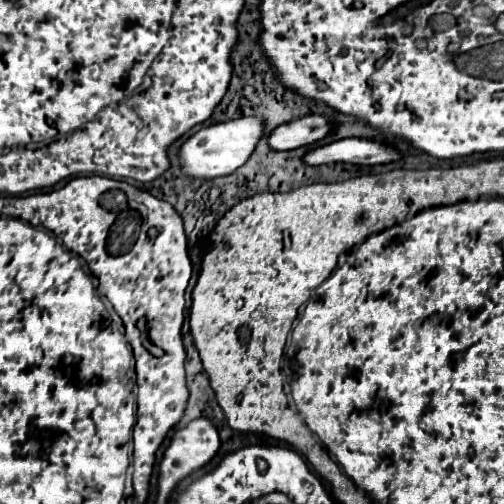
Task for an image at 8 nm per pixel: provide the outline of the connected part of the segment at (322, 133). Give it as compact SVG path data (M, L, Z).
M304 116L278 126L268 136L268 144L274 150L294 150L326 138L332 132L332 128L334 124L324 116Z

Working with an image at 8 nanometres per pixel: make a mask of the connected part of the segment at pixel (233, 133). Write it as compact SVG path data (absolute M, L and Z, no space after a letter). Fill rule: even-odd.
M244 116L238 120L228 120L228 122L198 130L180 148L180 160L182 160L184 174L192 178L204 178L204 180L232 174L234 170L238 170L242 164L248 162L248 158L252 156L252 152L256 150L264 134L264 128L266 128L266 120L262 116Z

